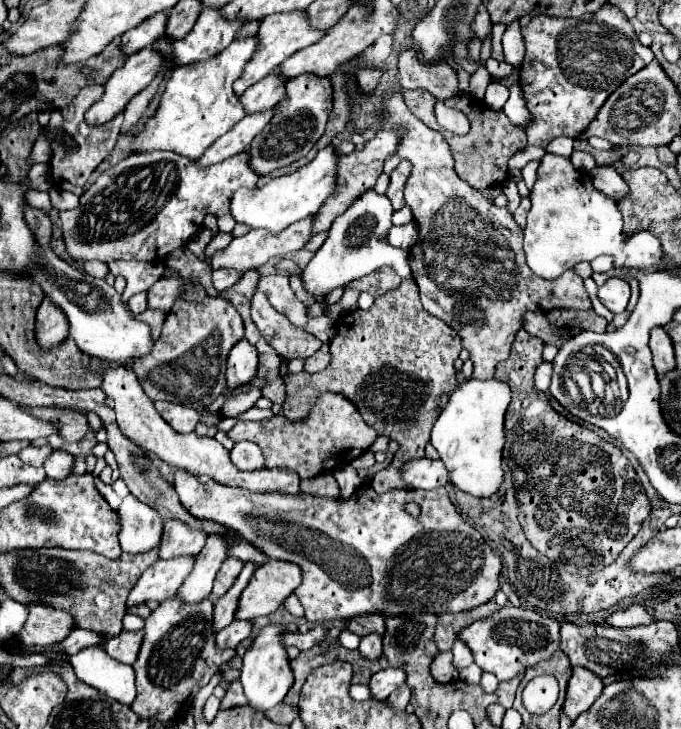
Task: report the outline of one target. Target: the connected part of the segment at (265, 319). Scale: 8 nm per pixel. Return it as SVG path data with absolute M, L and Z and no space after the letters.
M254 293L252 297L252 321L276 353L286 359L306 359L320 349L320 345L314 345L314 335L294 327L270 305L264 293Z

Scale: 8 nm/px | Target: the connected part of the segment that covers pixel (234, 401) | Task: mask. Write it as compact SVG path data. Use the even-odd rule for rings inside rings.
M254 387L254 389L250 389L248 393L240 393L240 395L232 397L232 399L228 399L228 401L224 403L224 407L220 409L220 413L222 413L224 417L236 417L236 415L240 415L242 411L250 409L258 399L260 399L260 389Z

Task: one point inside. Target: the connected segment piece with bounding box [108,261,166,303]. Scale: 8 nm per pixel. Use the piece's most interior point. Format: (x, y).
(141, 276)

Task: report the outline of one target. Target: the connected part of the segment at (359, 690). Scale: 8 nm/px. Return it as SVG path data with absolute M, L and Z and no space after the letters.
M352 685L350 687L350 697L356 701L364 701L364 699L374 699L374 695L370 693L368 685Z

